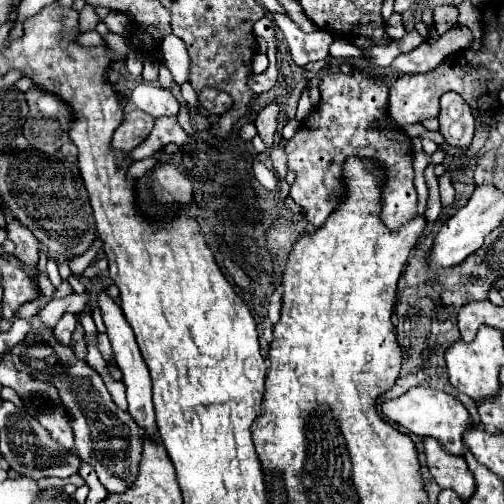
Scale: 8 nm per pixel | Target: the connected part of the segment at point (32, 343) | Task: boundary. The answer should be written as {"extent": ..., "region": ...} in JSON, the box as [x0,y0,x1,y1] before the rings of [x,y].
{"extent":[11,316,141,492],"region":[[[33,316],[29,322],[33,326],[31,332],[11,350],[13,364],[37,380],[55,384],[61,404],[69,414],[79,458],[89,462],[109,492],[125,492],[125,488],[133,484],[133,476],[137,476],[137,460],[141,460],[141,428],[137,422],[133,422],[129,412],[117,408],[101,376],[87,366],[85,360],[79,360],[71,348],[59,344],[53,332],[45,328],[37,316]]]}

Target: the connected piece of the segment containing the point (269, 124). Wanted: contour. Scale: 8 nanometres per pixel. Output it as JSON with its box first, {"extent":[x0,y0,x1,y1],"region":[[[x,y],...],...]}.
{"extent":[255,98,283,148],"region":[[[279,98],[271,100],[255,118],[255,126],[257,126],[257,132],[261,136],[261,140],[265,142],[267,148],[273,146],[273,138],[275,138],[275,132],[279,128],[279,118],[281,118],[281,112],[283,112],[283,104]]]}

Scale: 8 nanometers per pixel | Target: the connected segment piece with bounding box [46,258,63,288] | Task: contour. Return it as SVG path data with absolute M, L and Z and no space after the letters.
M51 258L47 260L46 273L56 288L62 283L63 280L59 274L58 264Z

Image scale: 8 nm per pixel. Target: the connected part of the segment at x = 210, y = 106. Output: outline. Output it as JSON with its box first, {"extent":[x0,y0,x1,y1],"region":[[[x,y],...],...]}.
{"extent":[197,88,233,116],"region":[[[203,88],[197,94],[197,98],[199,98],[199,110],[205,110],[209,116],[221,116],[233,104],[229,94],[221,92],[221,90],[215,90],[215,88]]]}

